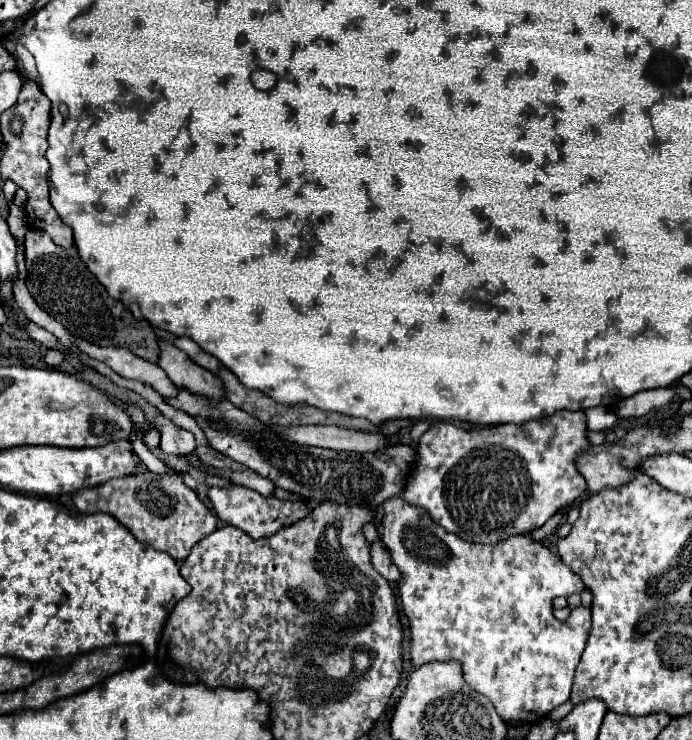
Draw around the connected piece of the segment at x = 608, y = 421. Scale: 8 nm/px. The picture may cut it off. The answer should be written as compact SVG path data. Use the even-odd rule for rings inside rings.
M597 406L597 408L589 408L585 412L587 416L587 428L589 430L609 430L613 428L613 424L617 422L617 416L613 414L613 410L609 406Z

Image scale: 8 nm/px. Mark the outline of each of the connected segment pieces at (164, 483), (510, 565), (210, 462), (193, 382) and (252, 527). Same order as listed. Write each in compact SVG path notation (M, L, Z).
M141 468L131 476L107 480L95 488L79 490L73 496L73 502L83 514L111 514L129 532L133 532L139 542L171 554L177 562L183 562L191 548L217 528L217 518L199 500L199 496L185 486L181 474L153 474Z
M403 496L385 500L377 508L373 524L403 574L397 592L411 626L413 666L423 666L435 660L463 662L467 684L493 702L503 722L537 724L553 708L569 700L575 668L591 632L591 610L575 606L563 622L553 616L553 598L585 590L583 580L571 572L559 556L541 542L535 542L529 534L511 536L499 544L467 542L441 528L421 506L409 504Z
M197 446L197 448L195 448L195 454L197 454L197 458L199 458L203 464L207 464L207 466L215 466L215 468L237 468L237 470L245 470L243 466L235 464L231 458L225 458L223 454L215 452L215 450L213 450L213 448L209 448L209 446Z
M157 338L157 344L161 350L157 364L165 370L175 386L191 388L193 392L199 392L203 396L223 398L223 384L219 384L219 378L215 378L215 374L199 368L185 352L175 348L171 342Z
M225 486L225 488L209 488L207 498L213 506L213 512L217 514L219 520L243 530L249 538L259 540L273 536L275 532L303 520L305 516L311 514L311 506L307 502L293 502L293 500L279 500L279 498L265 498L255 490L243 488L243 486Z

